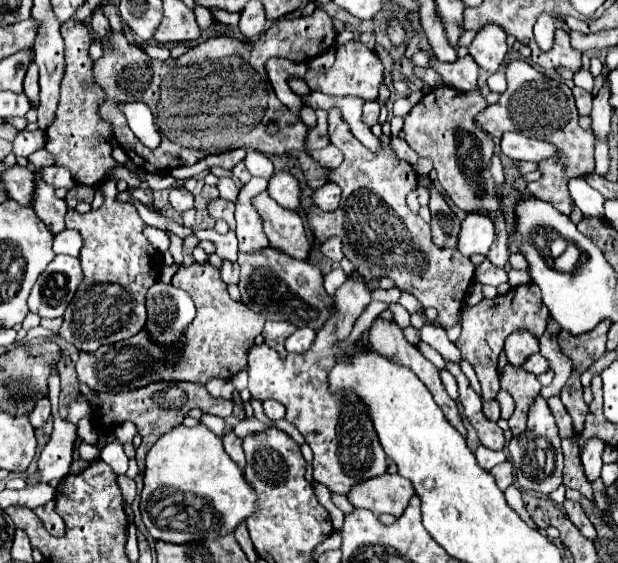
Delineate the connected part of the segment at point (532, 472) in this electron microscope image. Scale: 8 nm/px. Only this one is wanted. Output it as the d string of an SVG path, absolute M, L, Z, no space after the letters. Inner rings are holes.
M538 396L530 408L526 436L512 438L508 452L512 456L514 476L516 476L520 490L540 492L540 494L548 496L550 492L554 492L562 484L564 456L562 456L562 448L560 448L560 436L558 436L558 428L556 428L556 422L552 418L552 412L548 410L548 404L542 396Z

